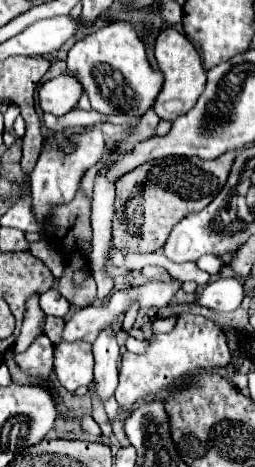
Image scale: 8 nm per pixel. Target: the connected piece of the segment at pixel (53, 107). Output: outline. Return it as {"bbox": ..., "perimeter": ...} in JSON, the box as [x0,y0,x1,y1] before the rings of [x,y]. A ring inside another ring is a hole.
{"bbox":[39,76,81,116],"perimeter":[[[57,76],[47,80],[39,88],[39,106],[43,112],[51,112],[53,116],[63,116],[71,112],[81,98],[81,84],[69,76]]]}

